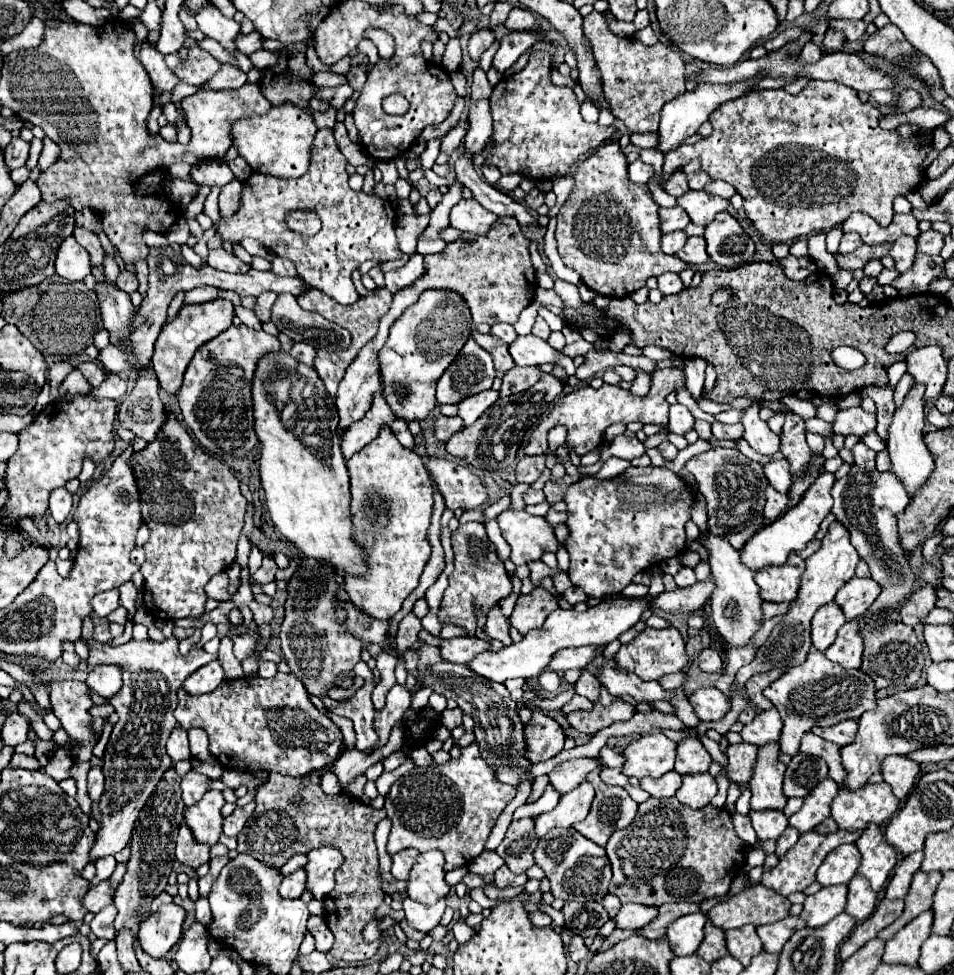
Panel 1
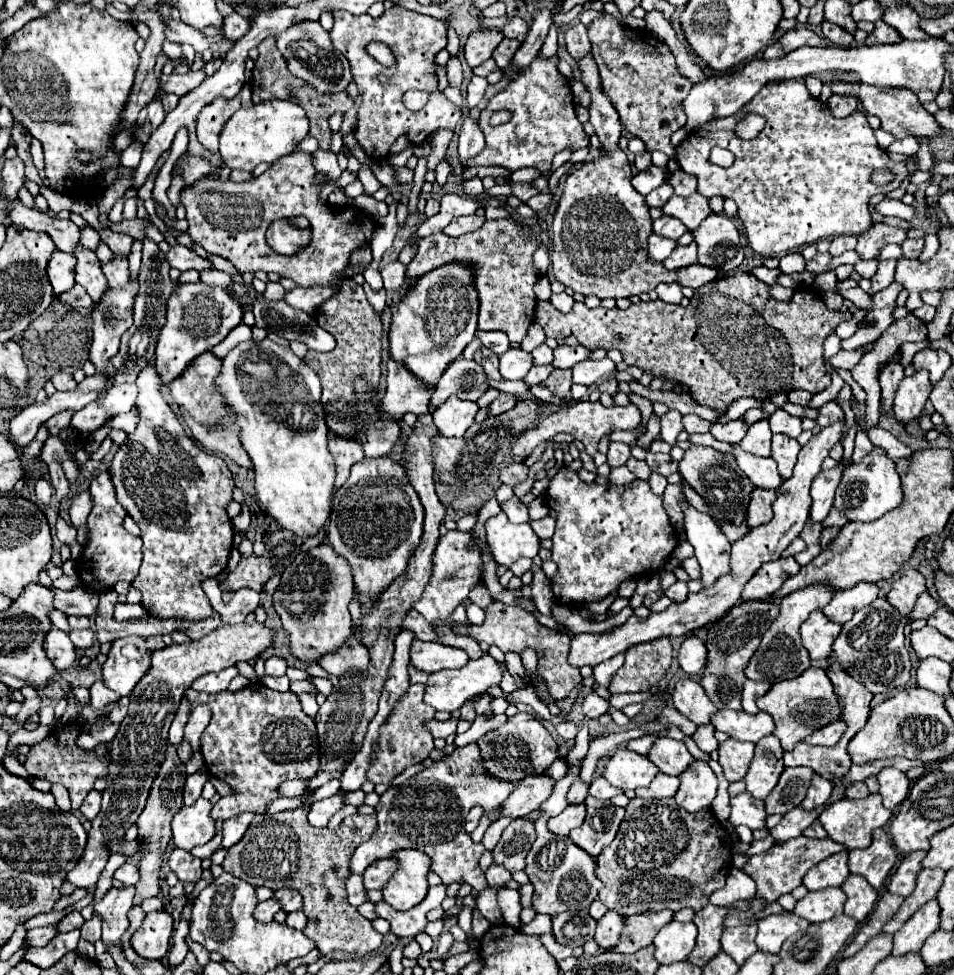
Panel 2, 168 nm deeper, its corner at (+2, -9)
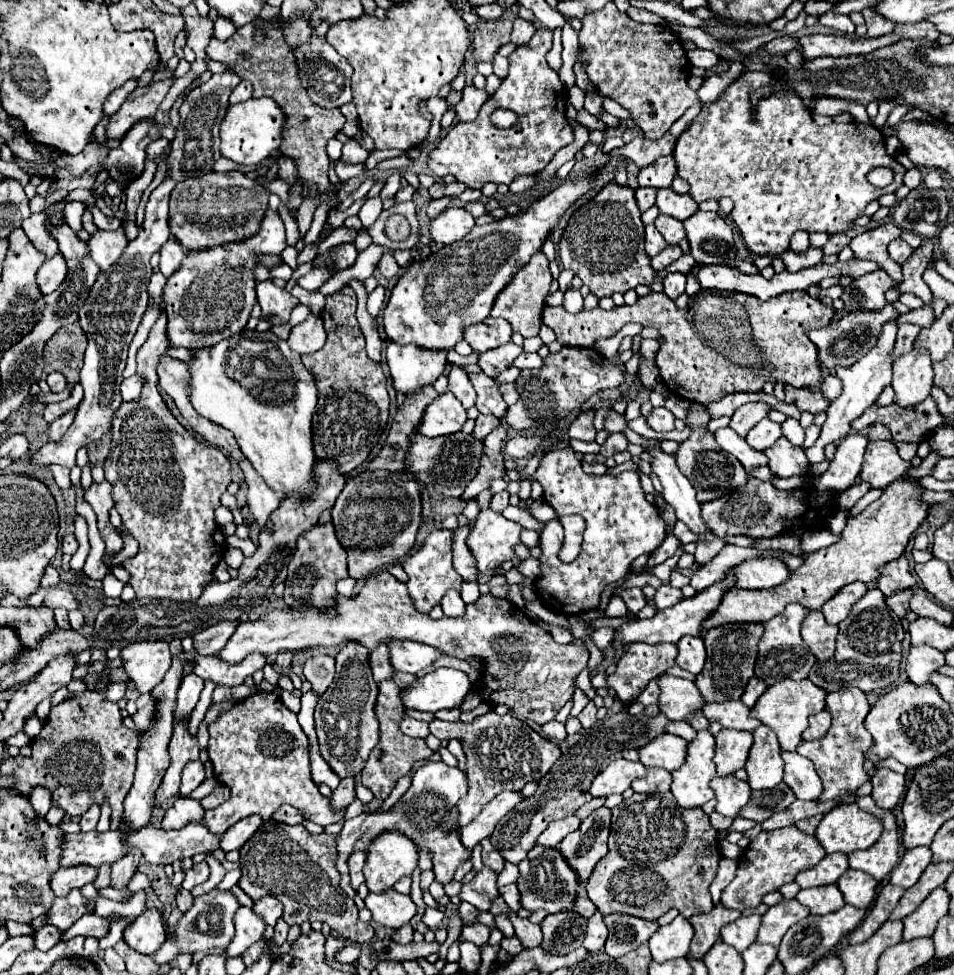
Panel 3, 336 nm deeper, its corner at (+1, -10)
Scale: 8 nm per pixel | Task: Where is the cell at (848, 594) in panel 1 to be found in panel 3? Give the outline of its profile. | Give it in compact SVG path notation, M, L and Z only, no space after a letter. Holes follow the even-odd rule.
M853 582L853 584L847 584L845 588L841 588L831 600L827 600L821 608L821 612L825 614L825 620L829 624L839 624L843 622L853 606L857 604L859 598L863 598L867 592L867 584L865 582Z

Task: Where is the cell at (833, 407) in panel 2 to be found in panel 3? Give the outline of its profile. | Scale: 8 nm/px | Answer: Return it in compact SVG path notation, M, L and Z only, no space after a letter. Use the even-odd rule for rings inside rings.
M785 386L785 402L787 404L795 404L801 412L811 412L811 414L825 412L829 408L829 404L831 404L821 394L821 390L813 390L813 388L793 388L793 386Z

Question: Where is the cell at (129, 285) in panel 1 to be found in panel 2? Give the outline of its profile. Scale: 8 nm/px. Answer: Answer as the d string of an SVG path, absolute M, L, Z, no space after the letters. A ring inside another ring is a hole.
M112 253L112 259L108 263L102 263L102 271L108 279L108 287L124 287L128 283L130 271L128 271L128 257L120 253Z

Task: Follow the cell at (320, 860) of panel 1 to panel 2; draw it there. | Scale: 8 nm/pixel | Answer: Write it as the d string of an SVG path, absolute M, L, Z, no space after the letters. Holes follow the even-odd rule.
M278 889L278 891L274 891L272 897L280 901L280 907L286 913L298 911L302 907L302 895L298 891L294 891L294 889Z

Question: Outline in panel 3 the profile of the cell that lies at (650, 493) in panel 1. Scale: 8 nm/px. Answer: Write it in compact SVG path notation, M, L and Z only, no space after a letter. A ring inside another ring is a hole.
M567 446L547 452L531 478L541 482L543 500L549 502L557 514L541 532L541 578L535 580L535 590L549 608L563 612L565 616L573 616L583 610L597 610L603 590L609 584L623 580L637 556L653 554L667 538L665 520L645 498L637 472L623 472L619 476L589 476L581 470L581 462ZM567 514L583 516L587 526L581 552L571 564L565 564L559 558L563 546L561 516Z

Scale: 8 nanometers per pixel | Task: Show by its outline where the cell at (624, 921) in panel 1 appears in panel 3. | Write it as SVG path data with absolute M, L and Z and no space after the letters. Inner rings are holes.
M595 912L593 918L587 920L587 936L585 936L583 946L589 952L599 952L599 950L603 950L605 940L607 940L607 926L603 922L603 916L599 912Z

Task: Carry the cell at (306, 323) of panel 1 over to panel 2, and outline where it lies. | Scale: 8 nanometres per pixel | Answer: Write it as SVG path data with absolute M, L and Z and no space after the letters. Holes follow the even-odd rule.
M255 278L252 284L257 291L252 311L258 327L286 337L288 341L302 341L308 345L308 349L320 353L332 351L336 347L334 337L328 335L316 321L312 321L308 313L292 309L286 301L266 301L263 295L266 282Z

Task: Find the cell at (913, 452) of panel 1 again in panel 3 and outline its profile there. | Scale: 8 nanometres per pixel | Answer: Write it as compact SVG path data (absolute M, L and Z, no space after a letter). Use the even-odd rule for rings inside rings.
M911 350L893 364L893 390L895 402L903 408L929 398L933 388L931 358L925 350Z

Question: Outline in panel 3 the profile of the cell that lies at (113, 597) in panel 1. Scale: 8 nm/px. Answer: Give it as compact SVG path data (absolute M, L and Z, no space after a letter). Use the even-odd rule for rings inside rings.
M51 590L45 596L43 604L49 608L65 608L65 610L77 610L79 608L79 600L69 590Z

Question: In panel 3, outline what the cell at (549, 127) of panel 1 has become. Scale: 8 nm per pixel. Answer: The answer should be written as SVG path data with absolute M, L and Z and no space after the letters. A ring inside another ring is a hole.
M539 28L527 44L515 48L515 52L509 56L507 78L501 82L499 90L481 106L477 120L469 124L459 122L453 126L431 152L429 168L435 176L443 178L453 174L469 188L483 188L485 182L511 184L515 176L541 172L559 148L573 142L575 132L565 116L569 98L567 88L559 74L549 68L545 58L551 50L551 40L553 32ZM495 108L513 110L519 116L517 124L507 130L495 128L489 120Z

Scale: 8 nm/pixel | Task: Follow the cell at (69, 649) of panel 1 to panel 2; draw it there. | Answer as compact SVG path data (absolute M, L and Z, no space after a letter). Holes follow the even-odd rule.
M52 627L48 631L48 637L44 639L44 651L48 653L48 659L52 659L52 663L56 665L58 671L72 667L76 661L76 649L74 649L70 637L56 627Z

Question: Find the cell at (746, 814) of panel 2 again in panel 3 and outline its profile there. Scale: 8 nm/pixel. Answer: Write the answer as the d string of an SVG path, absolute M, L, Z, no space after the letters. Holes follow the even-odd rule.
M717 776L713 780L713 790L715 790L715 798L717 798L715 810L723 816L733 818L733 820L739 818L741 808L751 798L751 786L747 782L737 780L735 776L729 776L729 778Z

